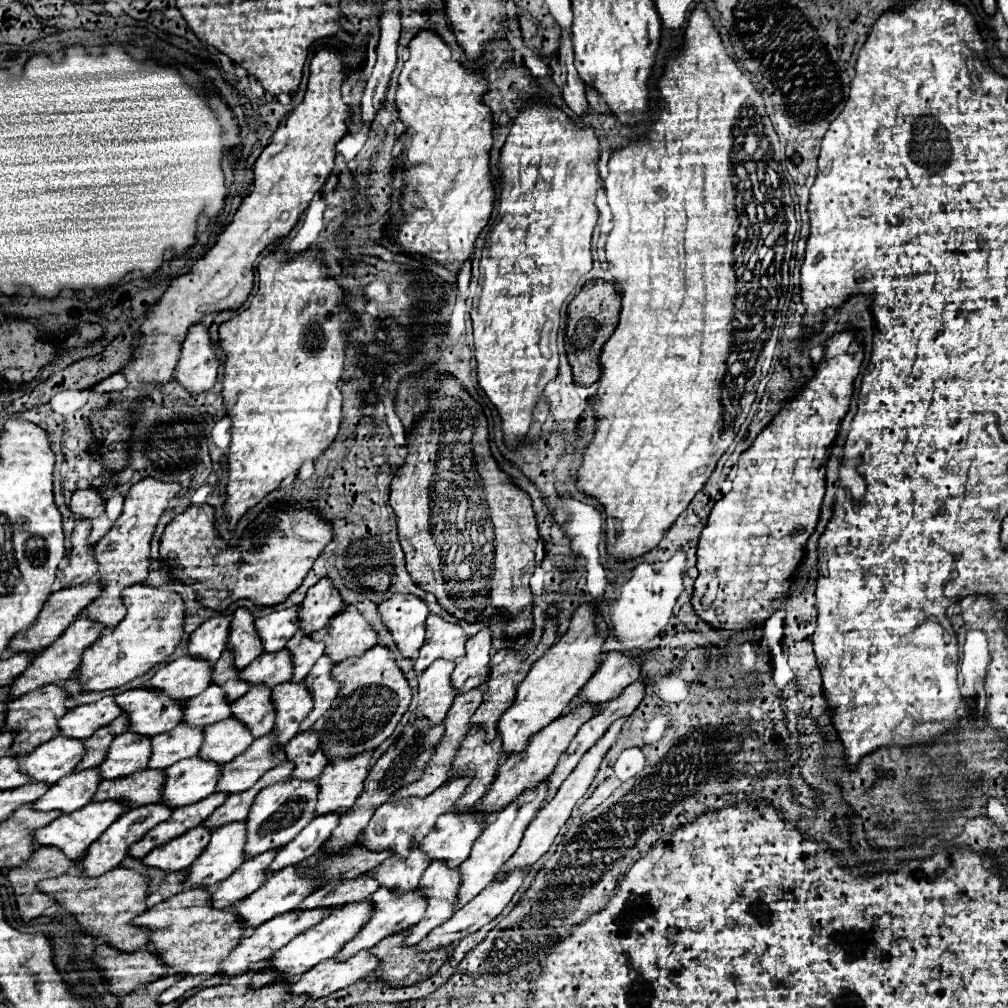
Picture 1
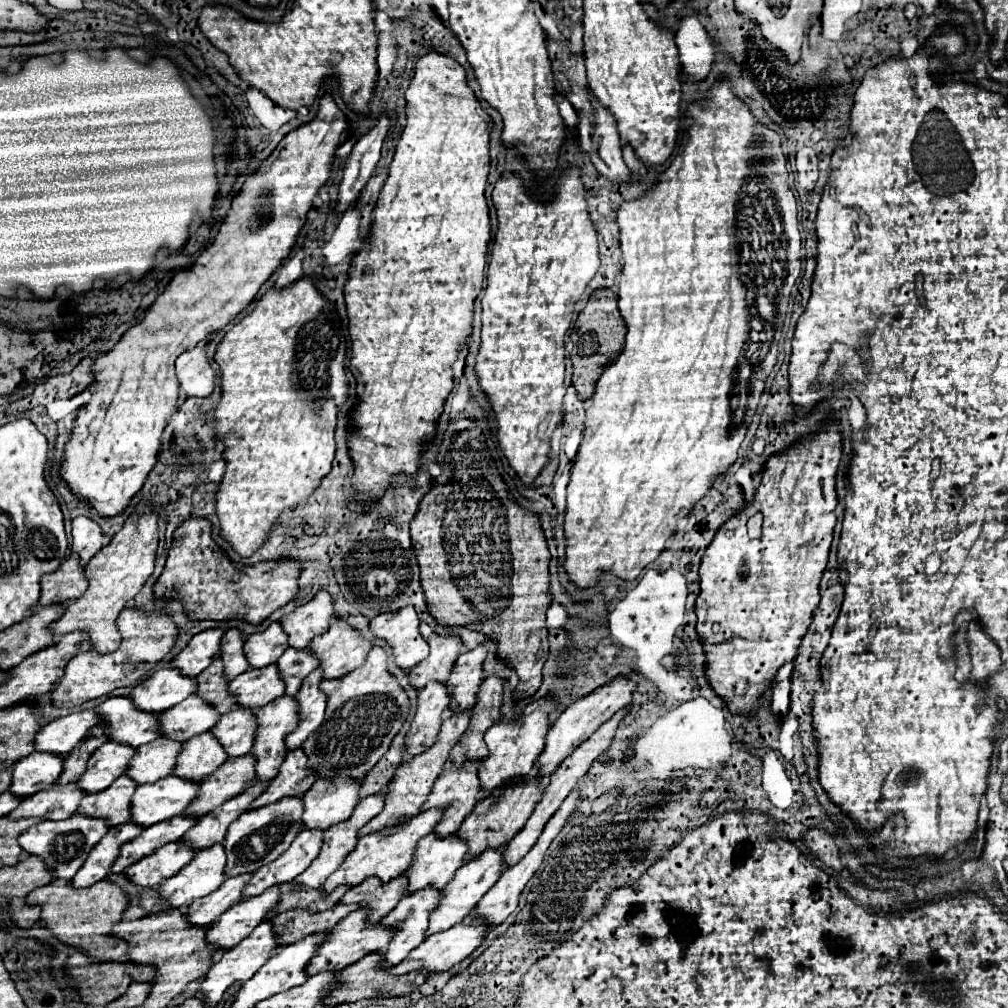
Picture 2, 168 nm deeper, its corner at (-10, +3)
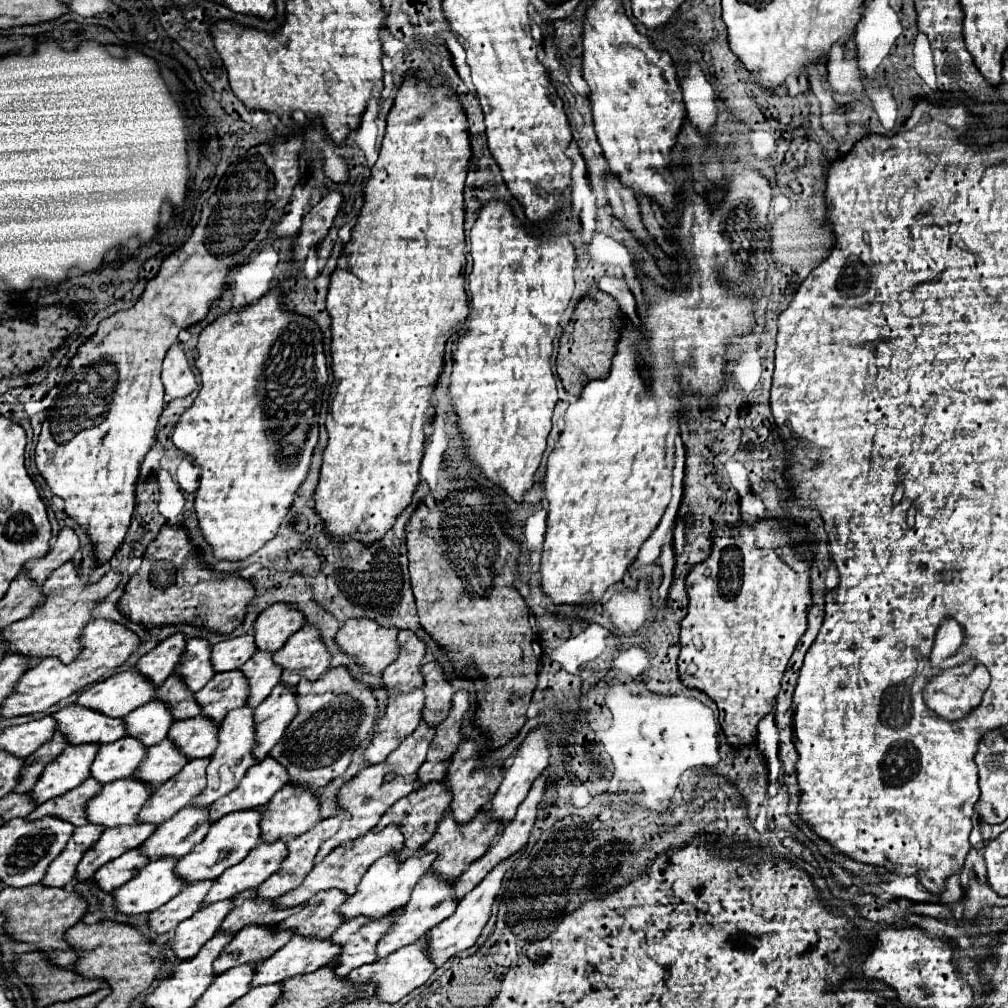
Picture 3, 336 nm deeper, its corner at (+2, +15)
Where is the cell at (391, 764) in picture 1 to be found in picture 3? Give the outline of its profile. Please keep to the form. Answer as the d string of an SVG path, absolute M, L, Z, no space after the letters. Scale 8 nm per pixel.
M339 809L333 817L321 819L321 821L319 821L315 827L311 827L307 833L303 833L303 835L299 835L299 837L287 837L285 841L287 841L287 847L289 847L289 855L287 855L287 859L283 861L283 865L281 865L267 881L263 881L263 885L257 887L257 899L259 899L259 901L277 899L277 897L285 895L287 891L293 891L295 887L299 887L301 881L307 877L307 873L313 869L313 865L315 865L315 855L317 855L321 843L327 841L331 835L337 833L339 823L341 823L343 817L347 817L347 811Z

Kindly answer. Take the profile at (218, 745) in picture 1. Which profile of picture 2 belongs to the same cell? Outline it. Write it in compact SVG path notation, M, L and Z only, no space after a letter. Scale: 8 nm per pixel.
M207 731L183 743L183 753L179 753L179 761L175 763L173 773L177 777L187 777L189 781L201 781L225 761L227 761L225 749L219 745L213 733Z

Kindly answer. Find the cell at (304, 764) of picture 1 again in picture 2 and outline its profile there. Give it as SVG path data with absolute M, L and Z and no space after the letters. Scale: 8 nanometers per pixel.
M301 749L289 751L279 775L269 783L269 787L251 803L251 809L281 801L283 797L301 797L317 781L317 775L307 769L307 757Z

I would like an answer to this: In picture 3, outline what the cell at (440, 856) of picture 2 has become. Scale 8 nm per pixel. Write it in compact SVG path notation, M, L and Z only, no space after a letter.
M389 853L389 855L381 857L367 869L367 873L363 875L363 879L359 883L357 893L347 899L347 905L343 905L345 919L357 917L357 915L367 915L367 917L379 919L395 909L401 909L409 901L411 891L417 885L417 881L421 879L421 875L431 869L435 859L437 859L437 853L417 853L417 855L407 857L405 861L399 859L399 853Z

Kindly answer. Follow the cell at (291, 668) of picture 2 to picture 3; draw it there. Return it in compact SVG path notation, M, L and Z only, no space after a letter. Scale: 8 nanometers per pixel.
M257 651L251 661L247 661L243 667L243 673L247 673L247 679L251 681L251 701L247 705L259 705L271 689L281 681L283 667L273 661L273 653L269 651Z

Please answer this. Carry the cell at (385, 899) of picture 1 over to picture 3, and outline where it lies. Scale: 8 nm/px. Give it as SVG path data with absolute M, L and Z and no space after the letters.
M293 935L293 939L283 945L275 955L265 959L253 977L253 985L279 983L289 977L317 971L319 967L335 961L341 953L341 945L335 945L331 937L317 939L305 935Z

